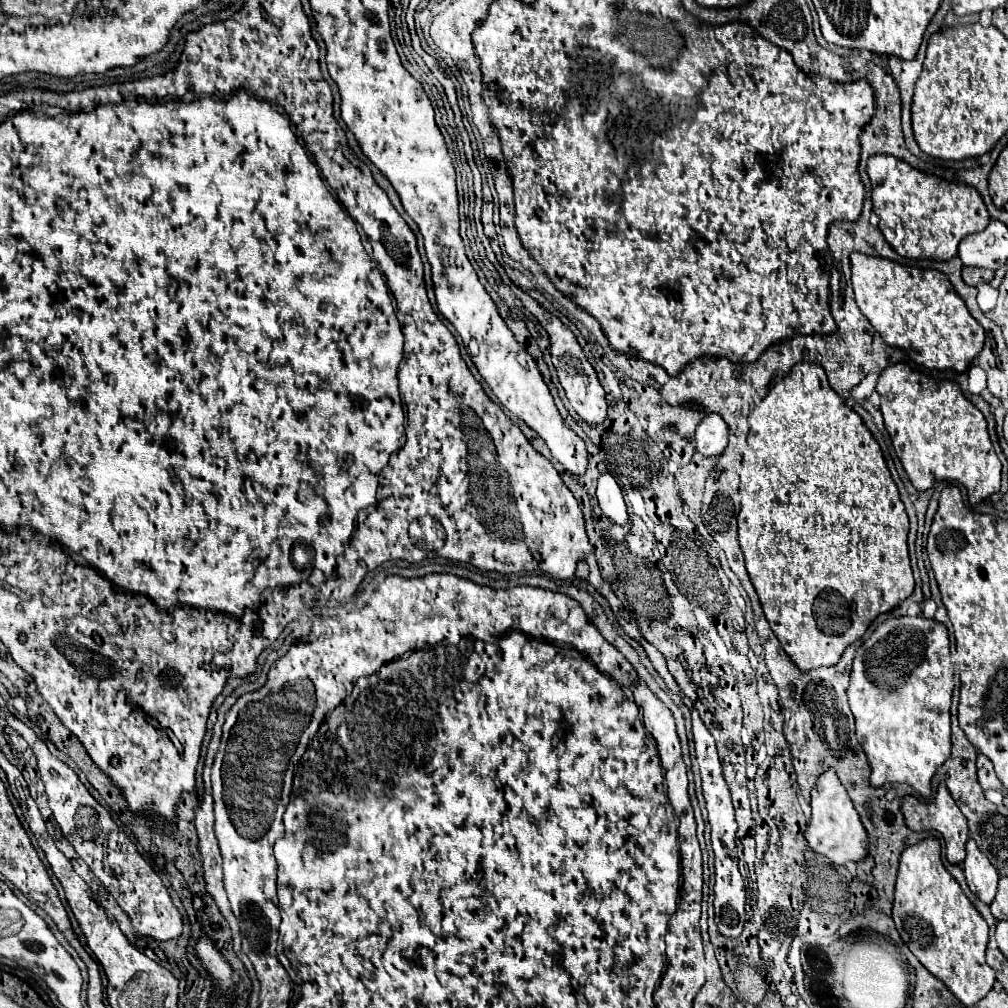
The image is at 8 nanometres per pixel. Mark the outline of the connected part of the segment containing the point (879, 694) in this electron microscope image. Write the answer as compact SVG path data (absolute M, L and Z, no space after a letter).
M925 616L889 618L857 648L851 684L847 690L849 706L855 716L855 734L871 764L871 784L909 784L923 798L931 796L931 778L951 754L951 696L955 666L949 650L949 632L945 624Z

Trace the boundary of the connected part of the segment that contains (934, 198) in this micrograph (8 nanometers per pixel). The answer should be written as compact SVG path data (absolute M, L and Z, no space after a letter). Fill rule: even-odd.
M877 154L869 158L867 162L867 174L871 180L873 190L873 212L879 218L879 230L883 232L885 240L891 244L891 248L911 260L951 260L957 256L959 242L975 232L983 232L989 224L989 212L983 204L983 198L979 192L967 184L959 182L947 182L947 180L919 172L917 168L909 166L907 162L901 162L893 156Z

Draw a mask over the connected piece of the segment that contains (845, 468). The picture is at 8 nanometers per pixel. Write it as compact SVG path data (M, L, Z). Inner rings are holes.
M799 362L791 368L791 372L775 384L775 388L751 410L749 416L749 434L747 434L747 448L743 452L743 464L741 464L741 510L737 516L739 524L739 546L745 554L745 566L751 576L751 582L759 594L759 600L763 604L765 616L771 624L771 630L775 632L777 640L781 642L783 650L793 658L801 670L811 670L819 666L833 666L839 662L845 648L859 640L865 630L869 628L871 620L877 614L889 612L895 606L899 606L907 596L911 596L915 588L915 580L911 574L909 564L909 552L907 552L907 532L909 532L909 518L905 512L905 506L899 498L897 486L891 478L891 472L885 464L883 452L873 438L873 434L867 430L863 420L857 412L853 412L839 394L833 392L833 388L827 382L825 370L817 364Z

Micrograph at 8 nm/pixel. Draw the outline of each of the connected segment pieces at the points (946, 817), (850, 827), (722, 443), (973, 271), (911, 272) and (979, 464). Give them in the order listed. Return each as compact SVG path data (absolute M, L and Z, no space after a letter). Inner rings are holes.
M941 782L939 790L933 798L933 802L921 802L915 796L905 796L901 812L905 816L905 822L909 828L919 828L919 830L937 830L945 838L945 850L947 850L947 860L951 864L961 864L965 860L965 842L967 842L967 822L959 810L959 806L953 802L947 786Z
M829 768L825 774L817 778L817 784L811 792L811 808L813 808L811 822L805 830L805 838L811 850L827 856L833 864L847 864L849 860L859 862L861 858L865 858L869 848L867 830L835 770Z
M707 414L695 432L697 450L705 456L721 456L727 446L727 436L729 426L725 420L719 414Z
M963 268L963 280L969 286L977 286L981 282L991 282L993 280L993 270L985 270L985 268Z
M859 252L851 254L851 272L859 310L889 346L903 350L917 364L929 370L967 372L973 358L983 350L983 326L969 314L963 298L943 272L903 266Z
M899 362L879 374L875 390L881 396L881 414L895 454L917 490L929 490L935 478L957 480L967 488L971 506L999 492L1001 462L993 450L985 416L963 396L957 382L935 380Z

